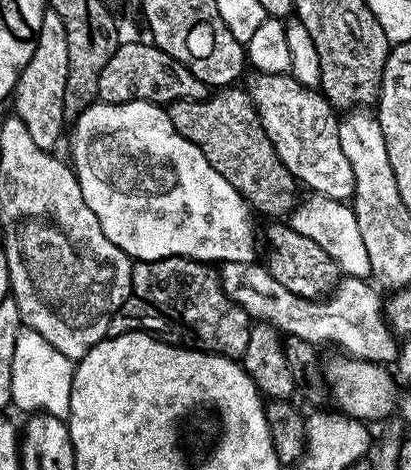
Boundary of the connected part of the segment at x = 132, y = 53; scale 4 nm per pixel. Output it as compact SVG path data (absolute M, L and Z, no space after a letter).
M121 41L117 45L114 56L110 56L106 68L102 68L102 76L98 79L99 101L167 104L181 102L183 98L199 100L209 97L210 87L198 80L198 76L194 76L190 68L162 52L155 44L145 42Z

